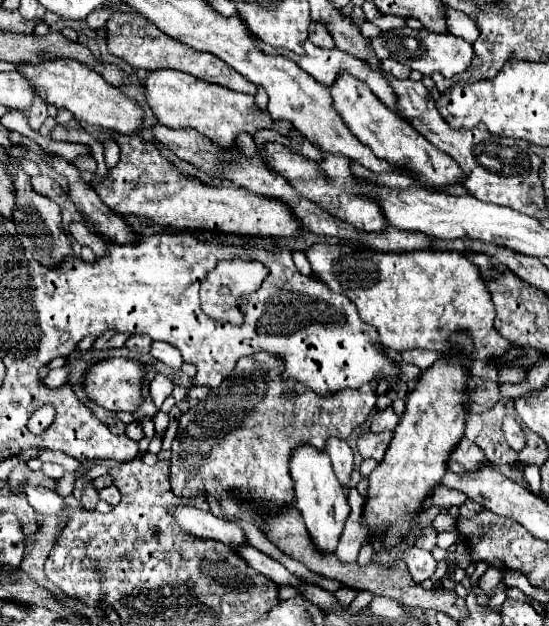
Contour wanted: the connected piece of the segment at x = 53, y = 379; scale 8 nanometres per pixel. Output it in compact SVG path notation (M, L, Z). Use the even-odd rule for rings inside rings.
M67 367L51 369L43 382L51 389L61 387L67 381Z

